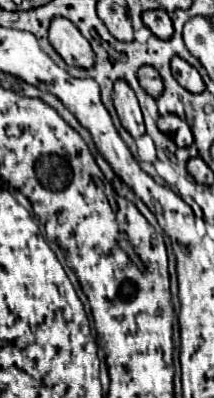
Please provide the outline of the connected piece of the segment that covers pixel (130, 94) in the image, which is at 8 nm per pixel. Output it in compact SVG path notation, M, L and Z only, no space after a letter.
M118 80L114 82L114 108L118 112L118 118L122 122L122 126L134 136L140 138L146 130L144 130L144 120L142 120L142 112L136 100L134 90L128 86L128 82Z

